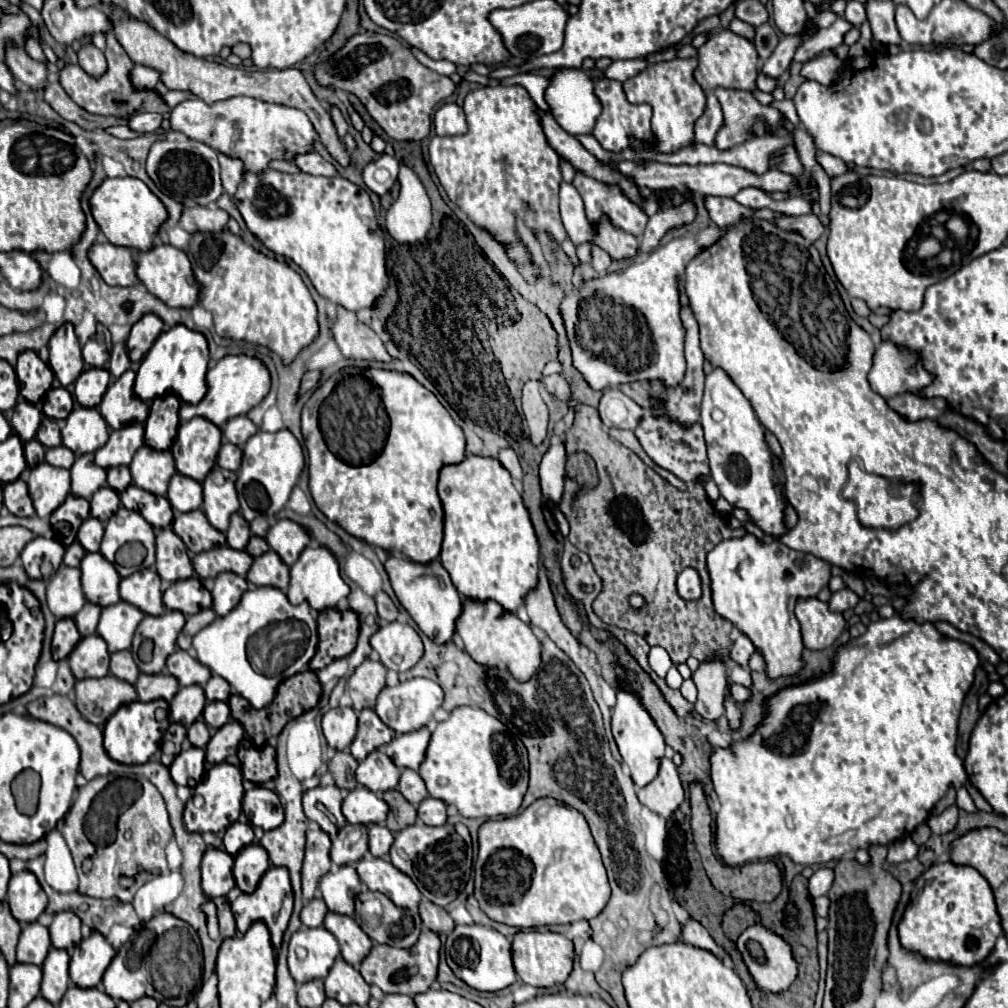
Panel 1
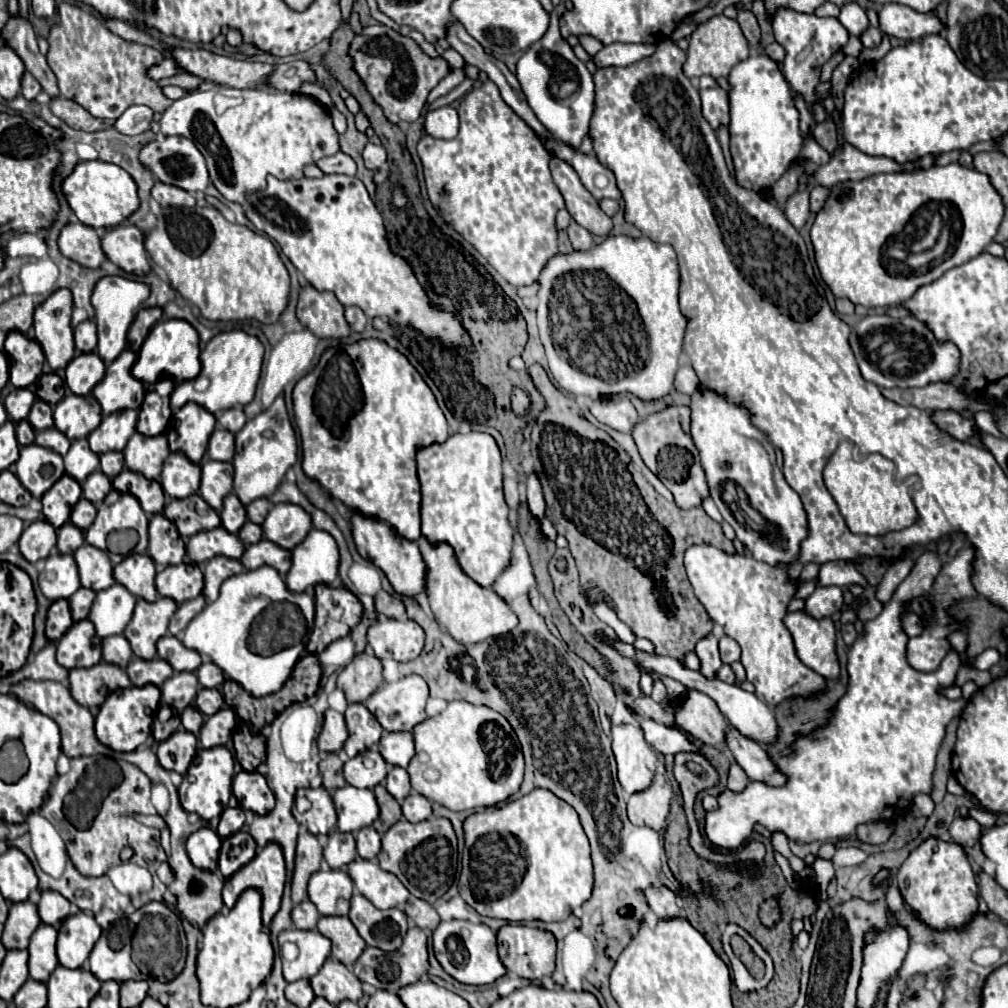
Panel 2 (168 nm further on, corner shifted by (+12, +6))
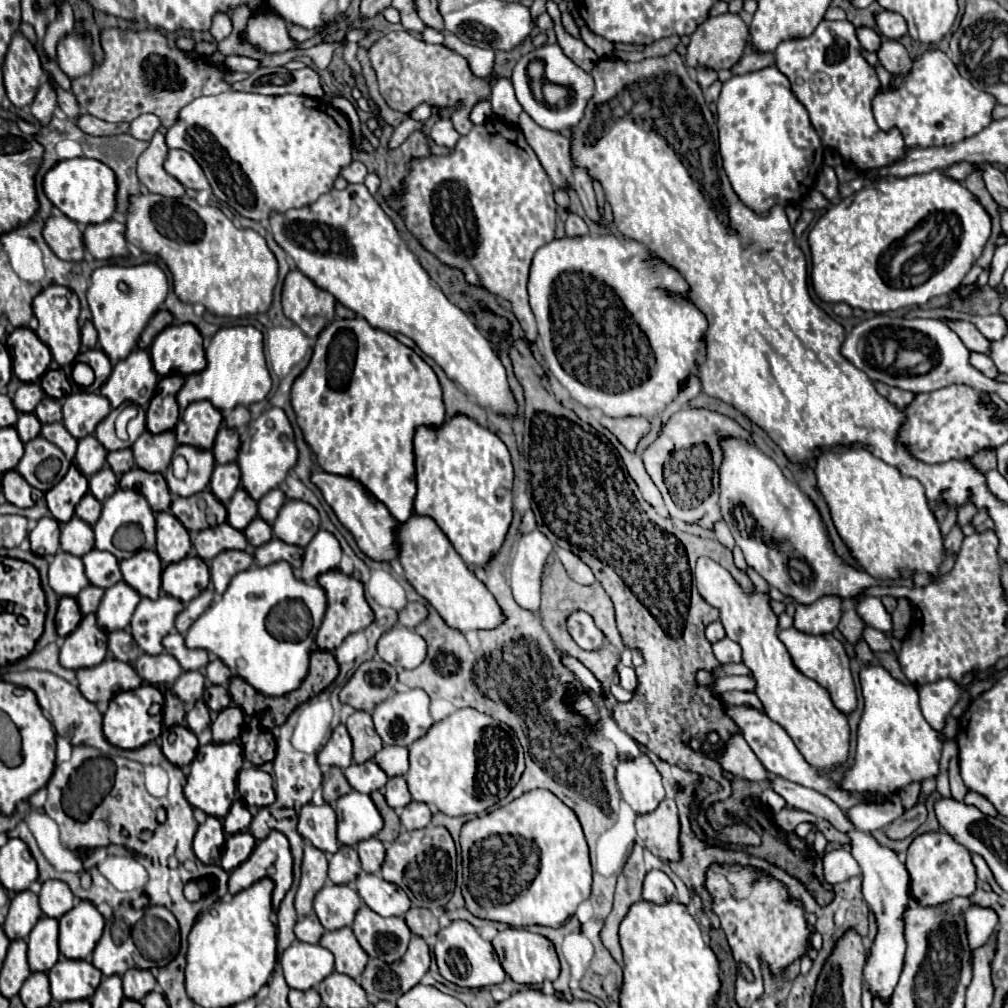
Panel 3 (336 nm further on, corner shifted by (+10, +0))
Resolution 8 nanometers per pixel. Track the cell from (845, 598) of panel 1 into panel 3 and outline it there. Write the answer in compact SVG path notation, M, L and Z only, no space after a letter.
M823 596L815 604L797 606L795 628L805 634L831 634L841 620L841 600L835 596Z

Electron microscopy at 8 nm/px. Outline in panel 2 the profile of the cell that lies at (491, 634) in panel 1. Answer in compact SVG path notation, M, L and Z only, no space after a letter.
M423 536L417 540L417 544L429 566L427 600L435 614L435 620L457 642L461 642L465 646L479 644L491 636L505 636L517 626L517 616L513 614L513 610L507 606L507 602L501 596L497 596L491 588L485 590L485 588L477 586L477 582L473 582L469 576L465 576L465 572L457 566L457 560L453 558L451 546L441 544L441 546L433 548L433 546L429 546L429 542L425 542Z

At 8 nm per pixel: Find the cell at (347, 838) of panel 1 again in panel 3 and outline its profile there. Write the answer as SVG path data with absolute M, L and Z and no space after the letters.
M341 846L329 860L329 880L333 884L351 884L359 872L359 856L351 846Z

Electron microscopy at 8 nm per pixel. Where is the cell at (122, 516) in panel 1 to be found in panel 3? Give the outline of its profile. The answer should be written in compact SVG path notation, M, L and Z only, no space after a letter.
M119 488L113 496L103 502L103 512L95 530L95 548L113 552L113 534L121 524L141 524L145 532L147 550L155 550L155 514L141 492Z

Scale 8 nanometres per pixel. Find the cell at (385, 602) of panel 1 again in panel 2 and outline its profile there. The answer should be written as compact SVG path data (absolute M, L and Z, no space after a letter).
M381 590L379 594L375 594L375 608L379 614L385 614L387 618L405 618L405 608L403 608L403 602L393 598L391 594L387 594L385 590Z

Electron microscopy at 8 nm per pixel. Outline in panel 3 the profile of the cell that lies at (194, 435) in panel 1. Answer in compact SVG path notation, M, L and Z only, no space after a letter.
M207 400L193 402L185 408L179 424L175 426L179 444L193 444L197 448L211 448L217 430L223 422L221 412Z

